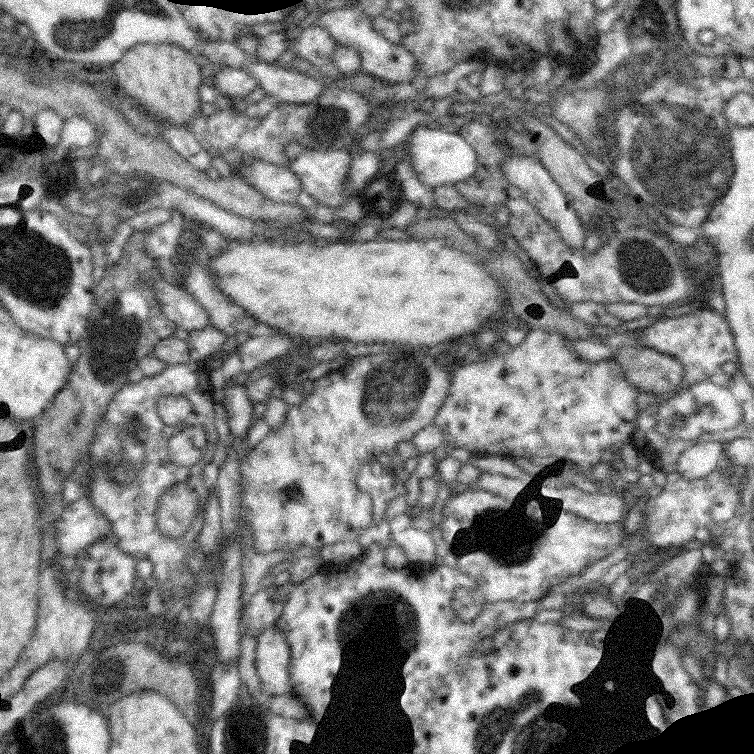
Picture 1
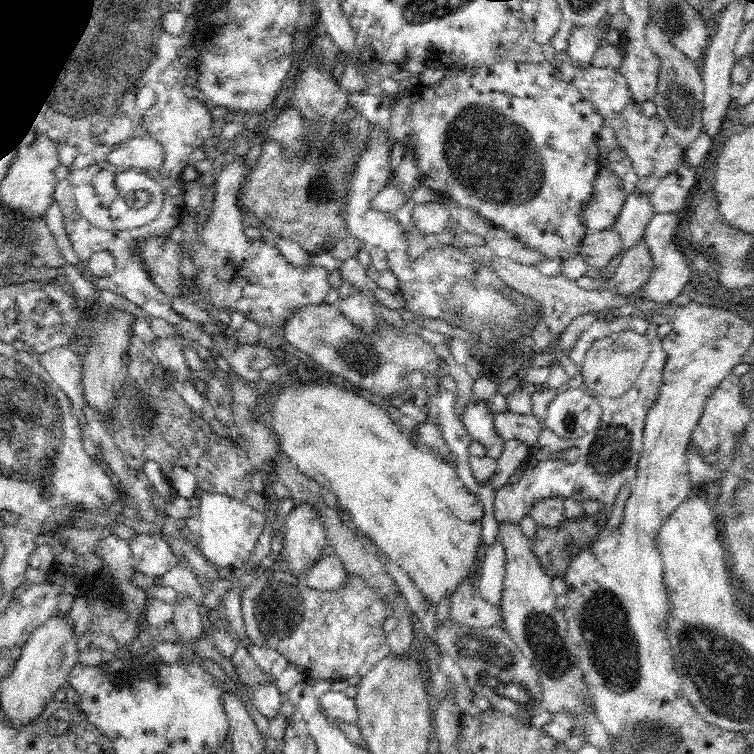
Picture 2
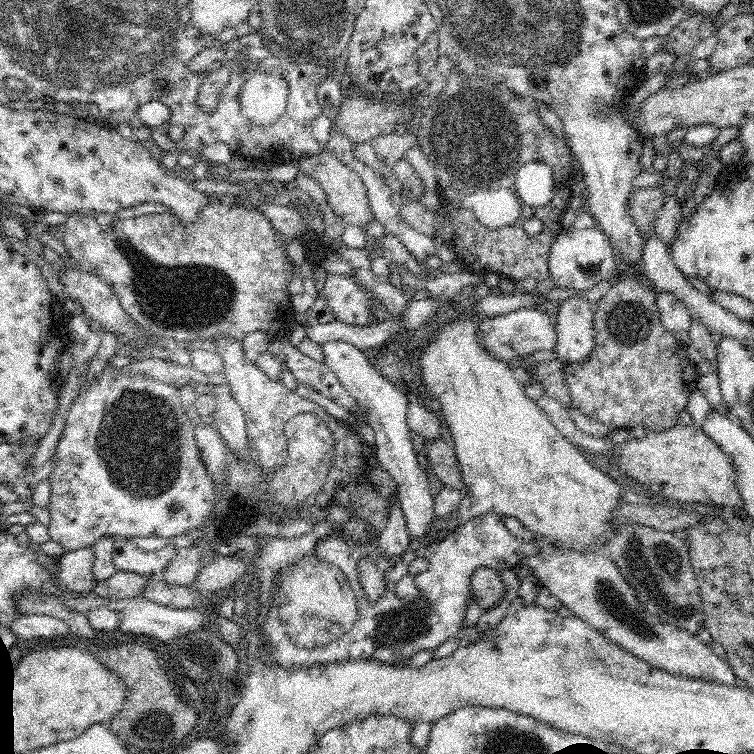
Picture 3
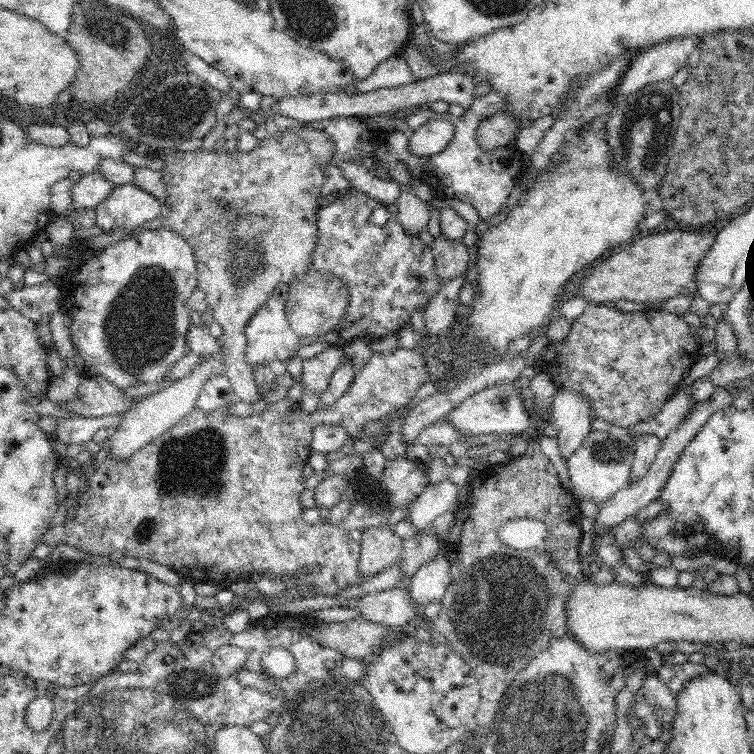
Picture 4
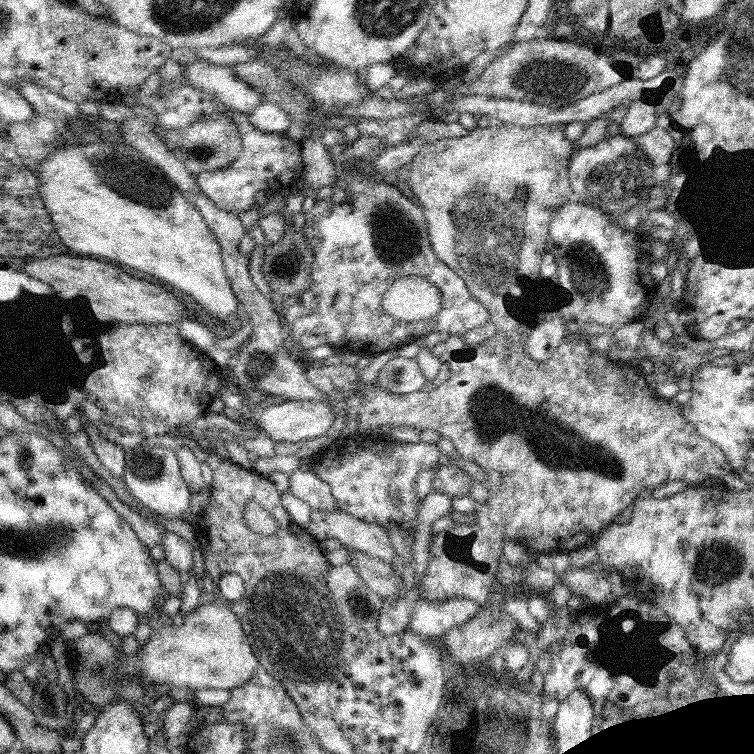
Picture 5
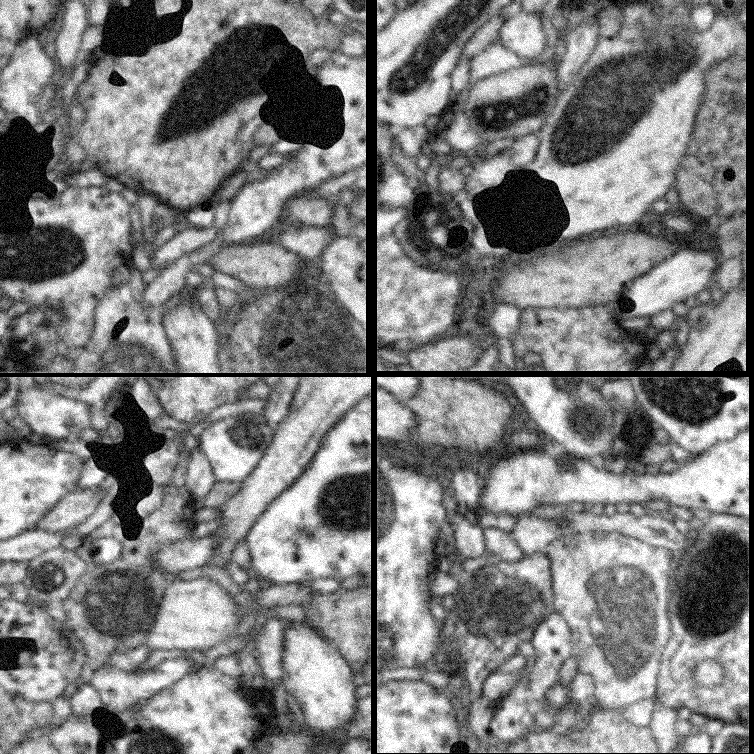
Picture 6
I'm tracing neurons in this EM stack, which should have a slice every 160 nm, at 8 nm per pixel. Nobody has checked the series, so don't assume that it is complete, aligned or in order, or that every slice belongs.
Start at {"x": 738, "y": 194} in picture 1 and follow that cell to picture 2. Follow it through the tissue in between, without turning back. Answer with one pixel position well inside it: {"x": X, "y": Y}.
{"x": 28, "y": 187}

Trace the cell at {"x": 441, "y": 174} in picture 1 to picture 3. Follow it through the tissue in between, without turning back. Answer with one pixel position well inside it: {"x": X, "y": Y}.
{"x": 583, "y": 257}

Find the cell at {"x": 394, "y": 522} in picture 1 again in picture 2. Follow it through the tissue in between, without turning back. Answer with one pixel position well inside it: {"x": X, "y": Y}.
{"x": 430, "y": 219}

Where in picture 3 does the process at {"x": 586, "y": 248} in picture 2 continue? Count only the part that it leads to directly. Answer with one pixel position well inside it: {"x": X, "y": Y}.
{"x": 186, "y": 563}

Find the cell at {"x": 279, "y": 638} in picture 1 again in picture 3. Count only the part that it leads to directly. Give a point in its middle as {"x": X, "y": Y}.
{"x": 127, "y": 557}

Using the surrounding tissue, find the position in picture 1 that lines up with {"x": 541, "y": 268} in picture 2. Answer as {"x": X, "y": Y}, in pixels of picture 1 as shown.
{"x": 293, "y": 565}

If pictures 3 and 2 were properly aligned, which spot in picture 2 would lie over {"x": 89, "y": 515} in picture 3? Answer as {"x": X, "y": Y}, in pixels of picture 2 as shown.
{"x": 572, "y": 135}

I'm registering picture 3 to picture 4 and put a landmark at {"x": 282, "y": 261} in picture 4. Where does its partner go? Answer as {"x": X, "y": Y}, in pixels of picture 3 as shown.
{"x": 291, "y": 478}

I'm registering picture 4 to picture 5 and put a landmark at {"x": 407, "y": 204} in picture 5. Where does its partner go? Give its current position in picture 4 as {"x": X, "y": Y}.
{"x": 326, "y": 207}

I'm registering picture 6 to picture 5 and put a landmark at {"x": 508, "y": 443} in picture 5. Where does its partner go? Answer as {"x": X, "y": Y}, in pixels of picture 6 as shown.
{"x": 245, "y": 90}

